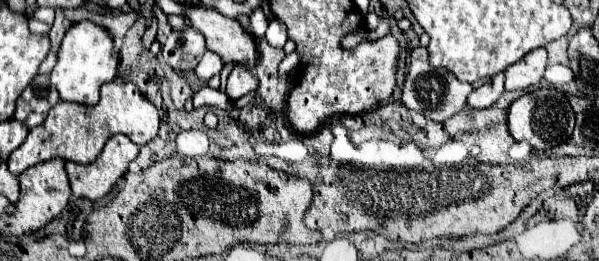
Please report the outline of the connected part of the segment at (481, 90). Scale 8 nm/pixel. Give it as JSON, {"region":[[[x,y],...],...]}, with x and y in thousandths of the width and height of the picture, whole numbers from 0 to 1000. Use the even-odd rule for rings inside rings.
{"region":[[[840,276],[823,291],[816,314],[810,314],[800,337],[790,337],[790,352],[780,368],[780,398],[786,414],[816,414],[830,375],[840,360]]]}

